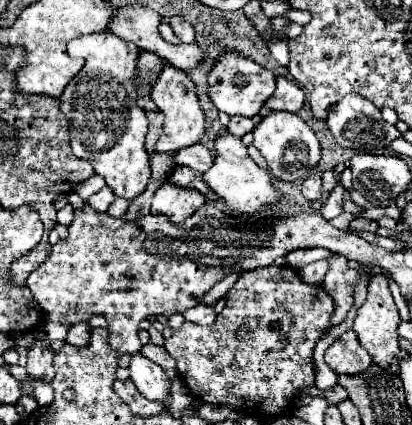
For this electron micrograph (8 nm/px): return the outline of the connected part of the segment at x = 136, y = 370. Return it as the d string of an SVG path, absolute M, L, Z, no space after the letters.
M140 353L132 355L130 378L144 398L154 400L154 402L162 402L164 406L168 406L168 402L170 402L170 382L164 376L164 372L160 370L158 364L150 362Z

